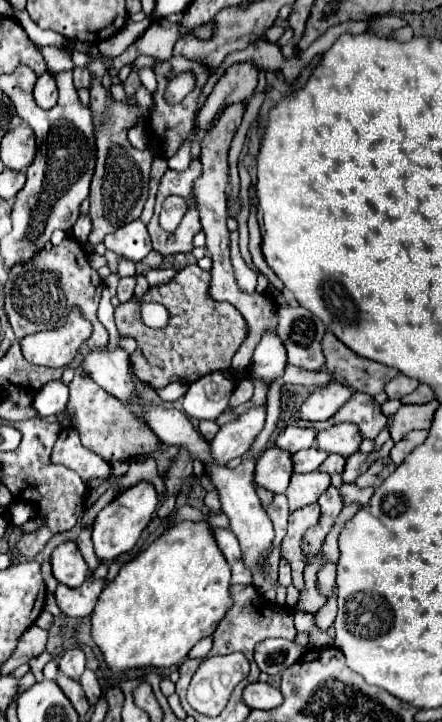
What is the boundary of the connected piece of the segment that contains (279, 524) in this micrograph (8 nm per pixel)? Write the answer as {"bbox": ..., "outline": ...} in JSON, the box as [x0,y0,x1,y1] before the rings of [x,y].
{"bbox":[267,494,289,546],"outline":[[[277,494],[273,498],[273,502],[267,506],[267,514],[275,526],[275,542],[273,546],[279,546],[281,540],[285,538],[285,532],[287,532],[287,516],[289,516],[289,510],[287,510],[287,496],[285,494]]]}

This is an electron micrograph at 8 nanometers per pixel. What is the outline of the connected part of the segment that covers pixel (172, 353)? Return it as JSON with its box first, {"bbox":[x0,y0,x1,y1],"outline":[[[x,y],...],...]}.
{"bbox":[115,264,249,388],"outline":[[[197,264],[179,270],[169,284],[149,288],[143,300],[161,302],[171,312],[169,326],[161,330],[147,328],[141,322],[139,304],[135,300],[129,300],[127,304],[119,304],[115,308],[117,330],[123,336],[133,338],[137,342],[139,349],[130,356],[130,362],[134,375],[140,381],[147,382],[153,388],[163,388],[169,382],[191,384],[199,376],[217,370],[227,372],[231,368],[231,358],[243,344],[245,336],[249,334],[249,328],[245,324],[245,318],[241,316],[241,312],[237,312],[237,308],[233,308],[233,304],[213,302],[207,290],[209,290],[209,272],[201,270]]]}

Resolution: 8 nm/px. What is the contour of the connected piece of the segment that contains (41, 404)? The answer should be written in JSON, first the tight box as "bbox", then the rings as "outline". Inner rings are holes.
{"bbox":[35,382,69,418],"outline":[[[49,382],[45,384],[35,396],[35,410],[41,418],[57,416],[65,412],[65,404],[69,402],[69,390],[63,382]]]}

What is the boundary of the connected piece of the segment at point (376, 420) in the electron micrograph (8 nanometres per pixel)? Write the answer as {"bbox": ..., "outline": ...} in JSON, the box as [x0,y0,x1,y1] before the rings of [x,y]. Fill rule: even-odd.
{"bbox":[287,392,387,438],"outline":[[[355,392],[345,406],[341,406],[341,410],[331,416],[329,420],[325,422],[301,422],[297,416],[293,418],[287,418],[287,422],[297,422],[299,426],[307,426],[307,428],[313,428],[313,430],[325,430],[329,426],[335,426],[335,424],[341,424],[341,422],[353,422],[359,426],[363,438],[375,438],[385,426],[387,426],[387,418],[385,414],[381,412],[381,406],[371,398],[371,396],[365,396],[363,392]]]}

